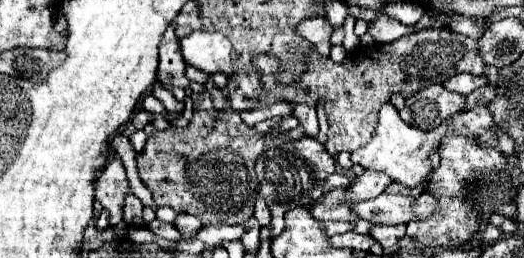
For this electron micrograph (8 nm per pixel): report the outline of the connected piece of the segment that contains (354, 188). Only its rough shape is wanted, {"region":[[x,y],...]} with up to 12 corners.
{"region":[[365,171],[349,187],[353,199],[367,201],[381,195],[393,179]]}

